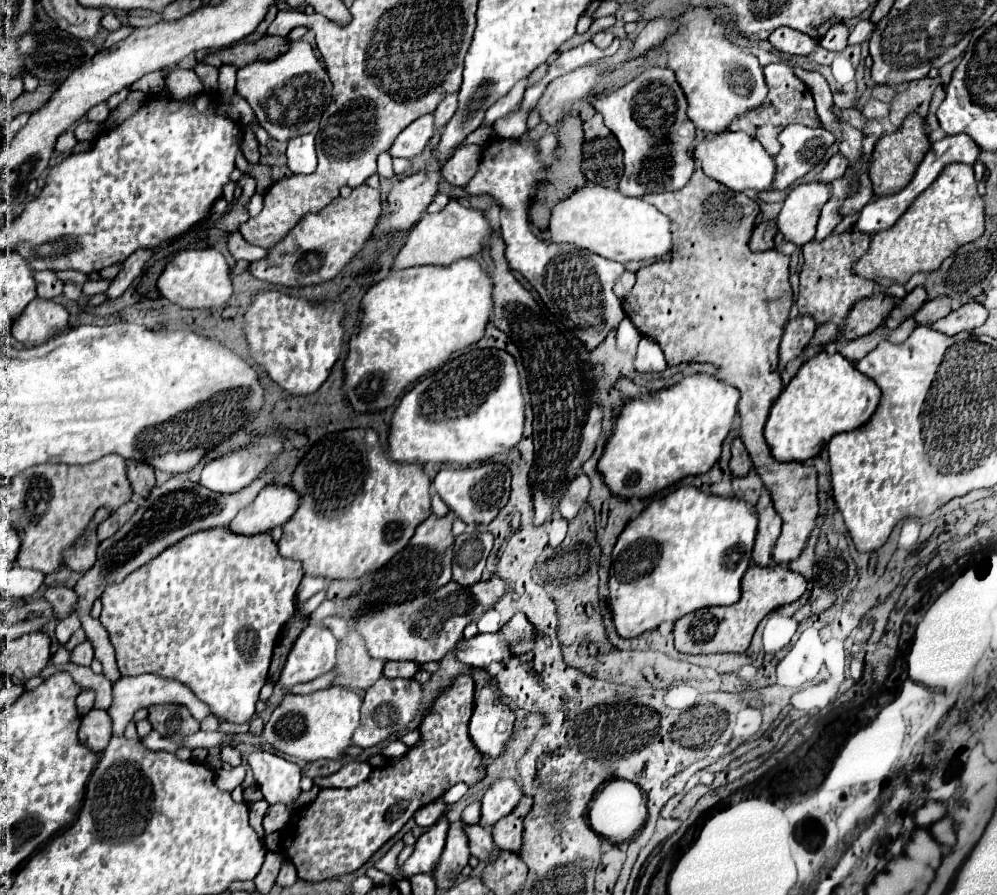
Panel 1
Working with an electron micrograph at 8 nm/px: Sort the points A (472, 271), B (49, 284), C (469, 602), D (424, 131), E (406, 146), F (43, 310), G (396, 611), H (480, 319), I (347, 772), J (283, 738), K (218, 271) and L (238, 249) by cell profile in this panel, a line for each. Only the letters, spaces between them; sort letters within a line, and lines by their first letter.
A H
B
C G
D E
F
I
J
K
L

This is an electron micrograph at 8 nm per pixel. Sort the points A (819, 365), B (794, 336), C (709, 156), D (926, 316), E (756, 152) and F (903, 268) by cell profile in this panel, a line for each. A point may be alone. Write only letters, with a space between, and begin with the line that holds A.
A
B
C E
D
F

